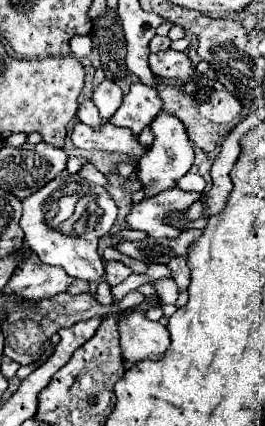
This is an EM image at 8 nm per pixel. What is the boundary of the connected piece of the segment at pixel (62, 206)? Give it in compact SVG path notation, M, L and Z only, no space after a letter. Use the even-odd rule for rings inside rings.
M61 174L23 200L21 228L27 246L41 258L41 262L61 266L69 276L93 282L101 280L105 274L103 262L97 254L97 242L101 236L109 234L115 218L117 206L105 188L81 176ZM67 194L71 194L71 198L65 198Z

